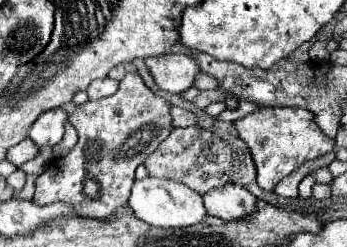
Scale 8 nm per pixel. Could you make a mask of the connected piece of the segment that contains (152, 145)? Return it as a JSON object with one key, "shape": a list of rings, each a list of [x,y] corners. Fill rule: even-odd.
{"shape":[[[137,72],[127,74],[113,96],[79,106],[69,116],[69,122],[79,132],[79,142],[67,156],[53,160],[37,178],[33,200],[37,204],[67,202],[79,216],[97,220],[111,216],[117,208],[127,204],[135,168],[143,164],[173,130],[169,106],[167,100],[155,96],[143,84]]]}

